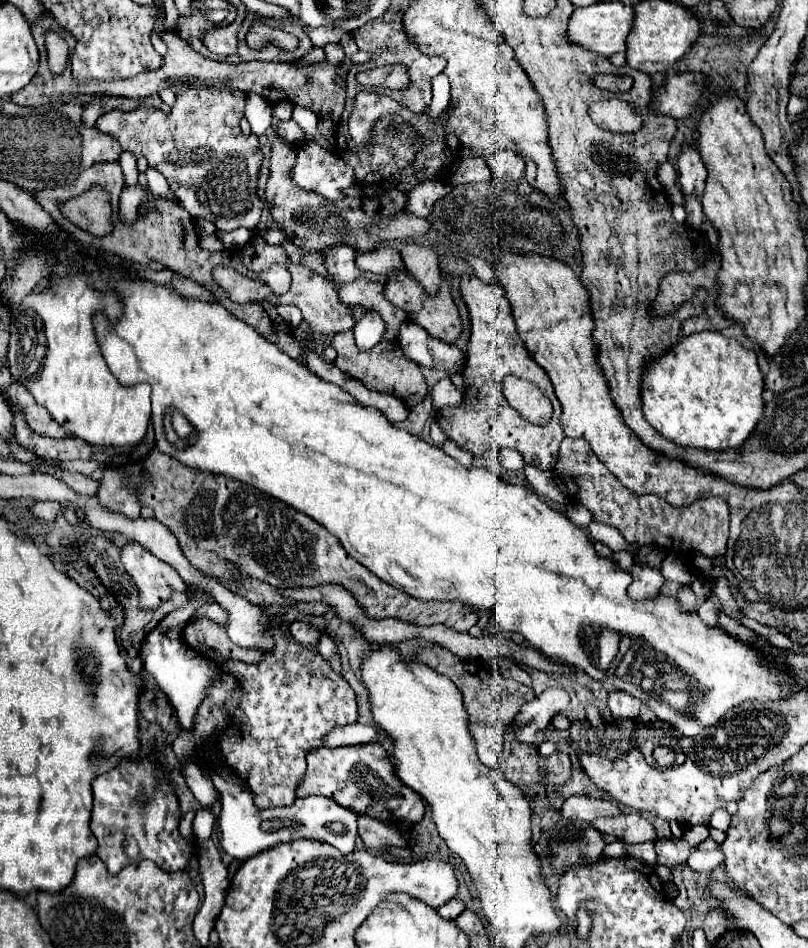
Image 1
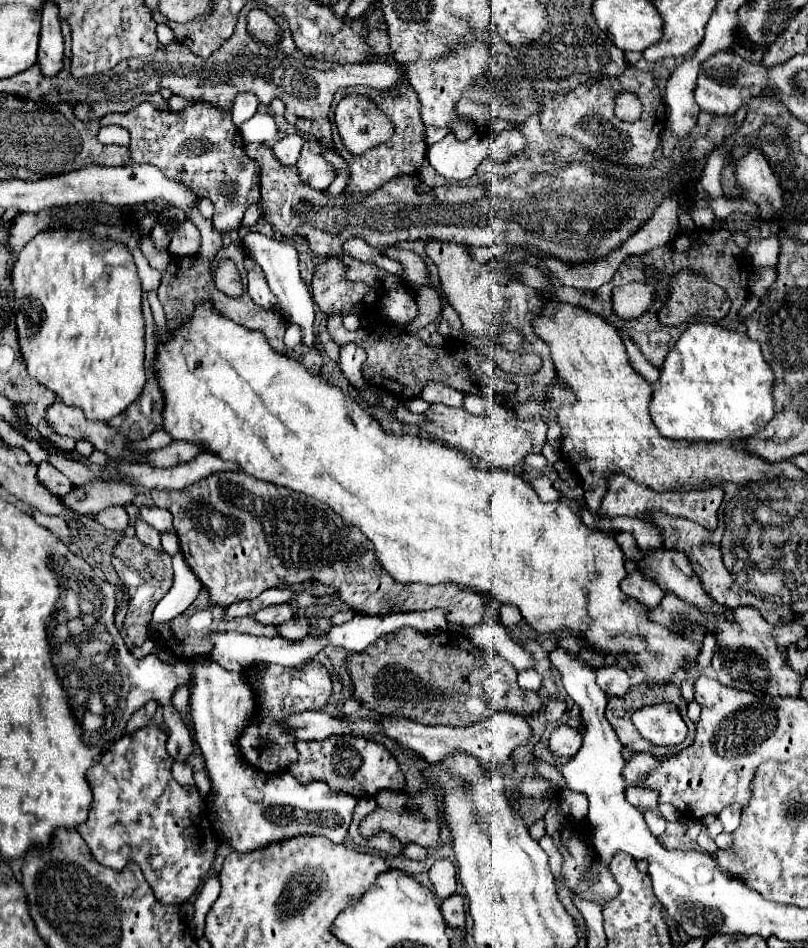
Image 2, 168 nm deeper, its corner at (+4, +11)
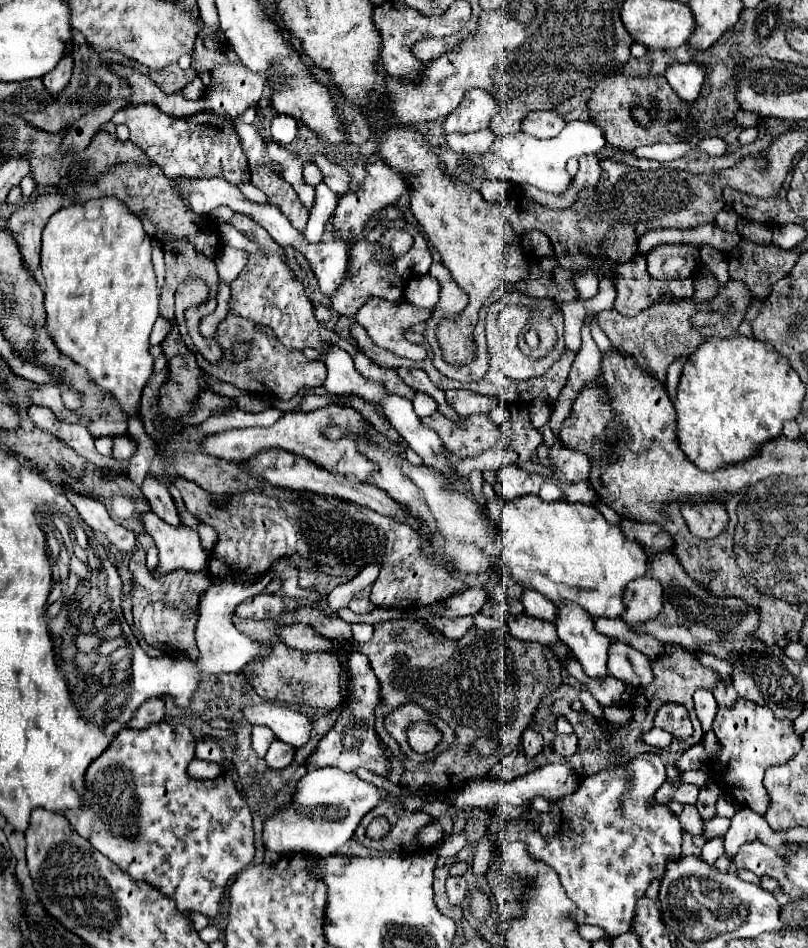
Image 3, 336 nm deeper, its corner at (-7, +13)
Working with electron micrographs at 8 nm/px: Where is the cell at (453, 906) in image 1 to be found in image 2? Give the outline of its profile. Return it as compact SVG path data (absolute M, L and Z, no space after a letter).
M437 860L429 870L429 878L435 886L435 894L445 900L457 892L457 878L455 878L455 864L451 860Z

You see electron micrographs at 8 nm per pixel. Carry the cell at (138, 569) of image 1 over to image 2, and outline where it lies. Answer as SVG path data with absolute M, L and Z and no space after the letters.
M135 522L135 536L141 540L143 546L149 546L153 550L163 550L161 546L161 540L159 540L159 534L155 532L155 528L151 528L149 524L145 522Z

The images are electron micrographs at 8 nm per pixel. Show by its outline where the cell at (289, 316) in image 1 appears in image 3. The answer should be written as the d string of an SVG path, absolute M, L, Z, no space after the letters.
M224 246L222 252L220 252L218 258L216 258L216 266L218 266L220 278L222 278L226 284L230 284L245 268L248 263L248 256L249 254L244 252L244 250L236 250L236 248Z

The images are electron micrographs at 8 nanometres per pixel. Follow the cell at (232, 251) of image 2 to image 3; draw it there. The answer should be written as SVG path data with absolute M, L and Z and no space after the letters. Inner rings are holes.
M226 316L226 320L218 328L218 342L224 348L226 358L220 364L208 364L208 368L204 370L222 382L234 384L240 390L248 390L260 396L264 394L264 396L292 398L302 386L322 386L326 380L326 366L322 360L306 360L302 352L284 348L270 328L258 326L250 320ZM242 340L248 340L250 350L244 360L234 362L234 346L236 342Z

